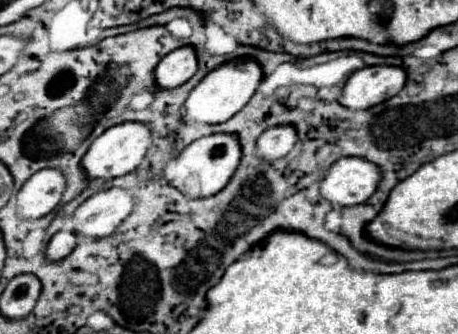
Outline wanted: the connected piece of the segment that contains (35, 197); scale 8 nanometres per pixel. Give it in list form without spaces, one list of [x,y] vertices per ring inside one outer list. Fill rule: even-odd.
[[[48,167],[34,173],[18,191],[18,215],[22,219],[40,219],[50,213],[62,199],[66,175],[60,169]]]

